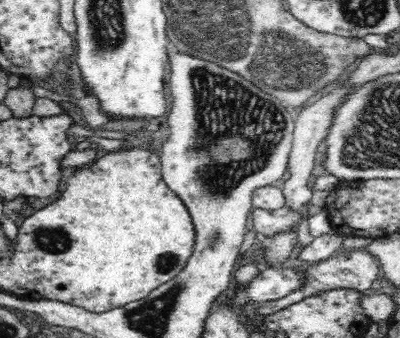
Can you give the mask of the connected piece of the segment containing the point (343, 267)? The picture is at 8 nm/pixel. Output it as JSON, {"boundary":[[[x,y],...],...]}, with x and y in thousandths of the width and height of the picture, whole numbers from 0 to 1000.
{"boundary":[[[893,734],[893,740],[853,740],[848,751],[828,757],[823,769],[813,775],[798,775],[788,793],[773,799],[773,828],[778,828],[778,846],[763,852],[758,864],[738,864],[738,870],[723,870],[703,888],[668,888],[668,893],[653,893],[648,899],[648,923],[653,935],[678,935],[678,929],[698,929],[703,917],[733,905],[733,899],[748,899],[768,882],[793,882],[803,870],[823,870],[823,864],[838,864],[838,858],[893,858],[903,870],[928,870],[933,864],[933,834],[948,822],[953,811],[953,775],[913,734]]]}

